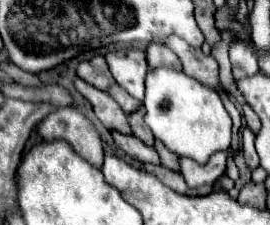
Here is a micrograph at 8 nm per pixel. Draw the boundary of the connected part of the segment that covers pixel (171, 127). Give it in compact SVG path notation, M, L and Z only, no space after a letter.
M159 67L147 73L145 79L145 123L155 139L163 141L179 157L189 157L197 163L207 163L215 151L231 145L231 117L223 107L215 89L171 67Z

